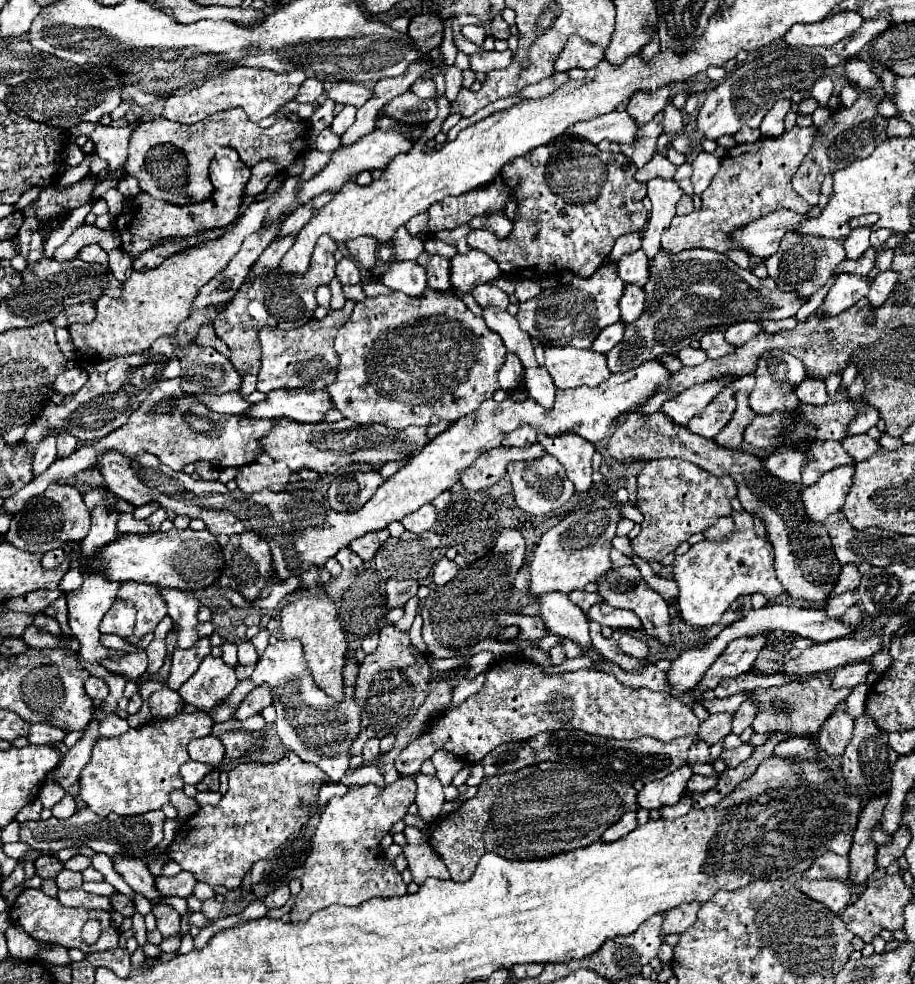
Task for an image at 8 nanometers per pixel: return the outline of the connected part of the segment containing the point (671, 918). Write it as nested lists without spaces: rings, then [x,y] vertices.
[[[691,903],[691,905],[679,905],[677,909],[667,911],[663,919],[663,935],[687,931],[695,923],[695,915],[699,907],[701,907],[699,903]]]

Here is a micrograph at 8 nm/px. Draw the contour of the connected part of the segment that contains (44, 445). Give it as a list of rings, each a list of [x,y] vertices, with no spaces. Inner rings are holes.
[[[47,429],[47,435],[45,435],[43,441],[37,445],[37,453],[35,453],[35,457],[33,457],[33,473],[35,473],[35,475],[47,471],[49,465],[51,465],[51,461],[57,459],[55,441],[57,441],[55,429]]]

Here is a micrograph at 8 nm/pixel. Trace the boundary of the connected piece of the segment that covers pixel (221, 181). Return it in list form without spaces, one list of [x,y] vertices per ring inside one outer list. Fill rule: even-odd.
[[[221,147],[219,153],[213,157],[209,167],[209,179],[213,183],[213,193],[203,203],[193,205],[171,205],[161,199],[153,199],[149,193],[139,193],[137,197],[131,197],[125,201],[125,207],[115,217],[115,231],[121,237],[121,249],[127,251],[131,257],[139,257],[143,251],[157,247],[163,239],[169,237],[193,237],[201,231],[227,227],[237,221],[239,207],[243,203],[243,189],[251,177],[251,171],[247,165],[239,159],[237,151],[231,147]]]

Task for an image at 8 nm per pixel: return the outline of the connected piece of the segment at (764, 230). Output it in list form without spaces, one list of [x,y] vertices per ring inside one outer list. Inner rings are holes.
[[[779,209],[763,219],[751,221],[743,229],[737,229],[731,235],[731,239],[737,245],[741,245],[745,251],[749,251],[749,255],[757,255],[757,257],[767,259],[779,249],[783,235],[787,231],[795,229],[805,219],[807,219],[807,215],[789,211],[789,209]]]

